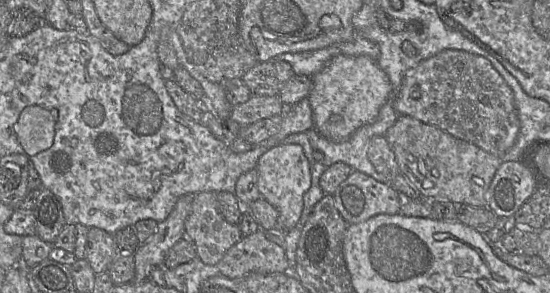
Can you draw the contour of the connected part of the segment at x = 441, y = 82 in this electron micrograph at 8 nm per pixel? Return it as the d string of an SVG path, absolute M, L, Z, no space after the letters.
M444 50L409 69L395 101L400 116L434 125L501 158L514 145L520 121L514 94L490 60L462 50Z

